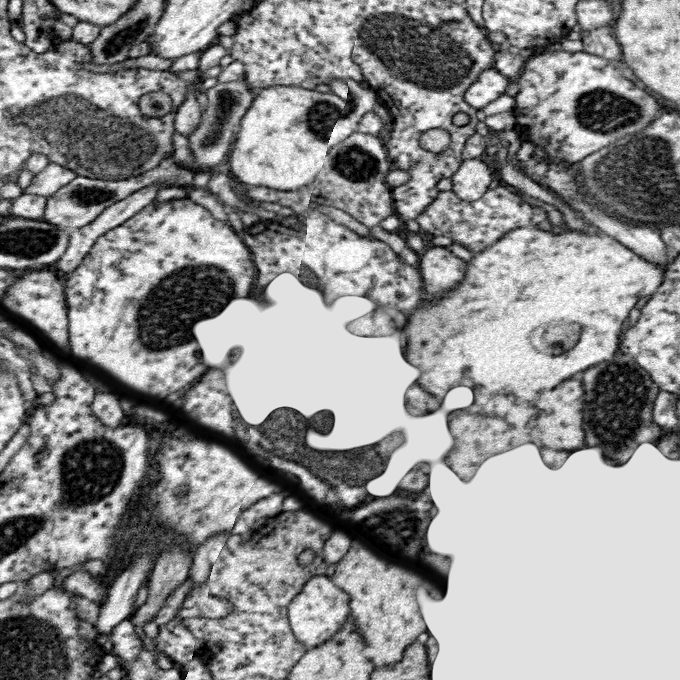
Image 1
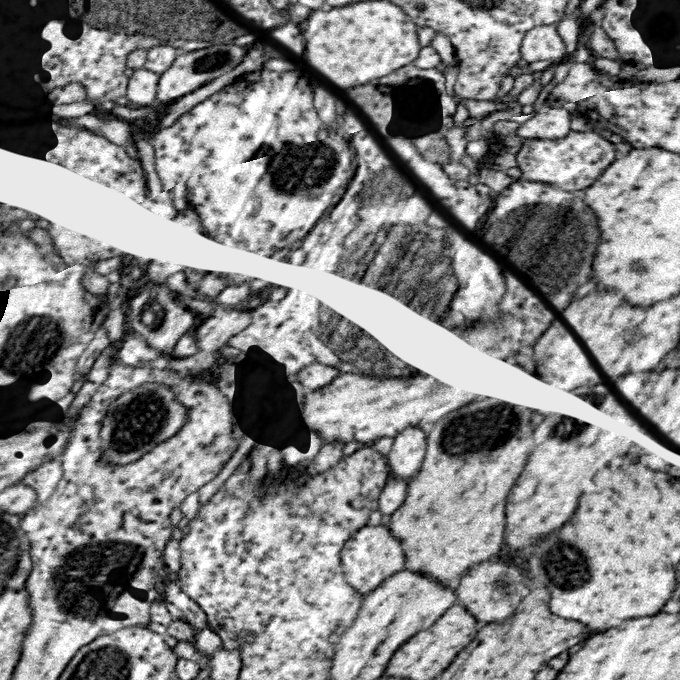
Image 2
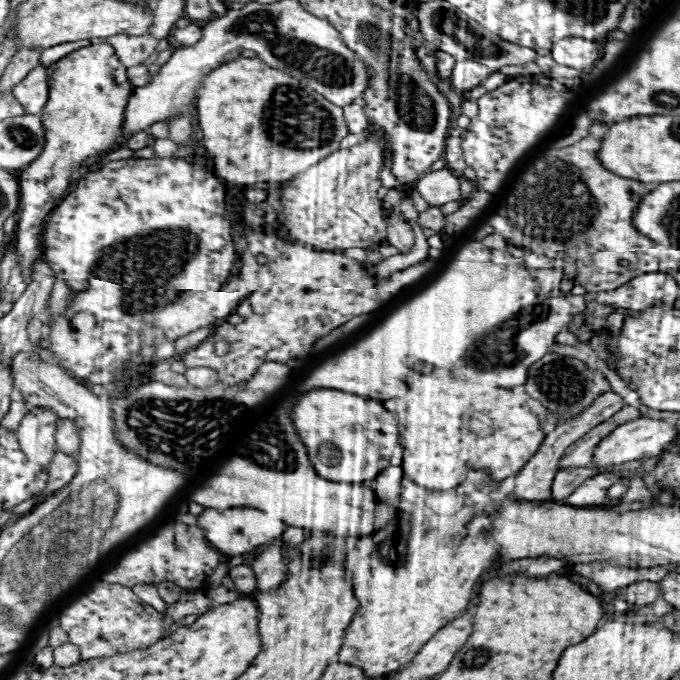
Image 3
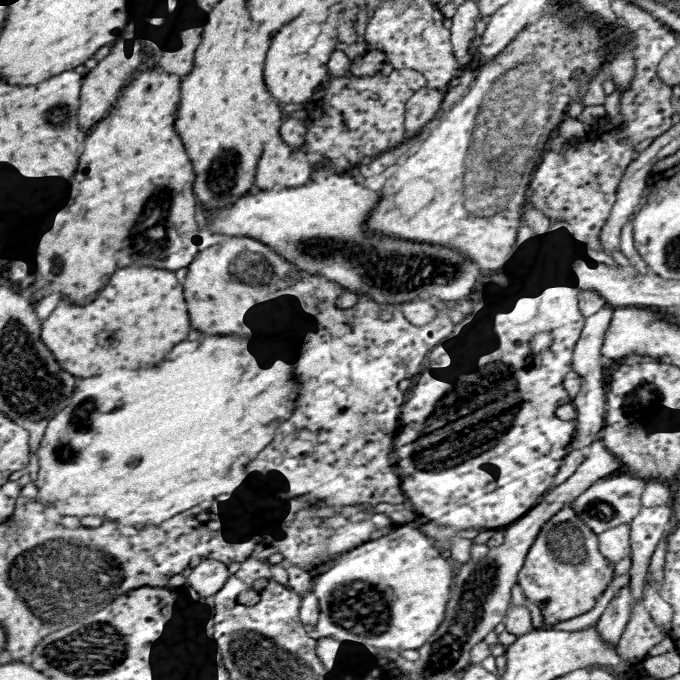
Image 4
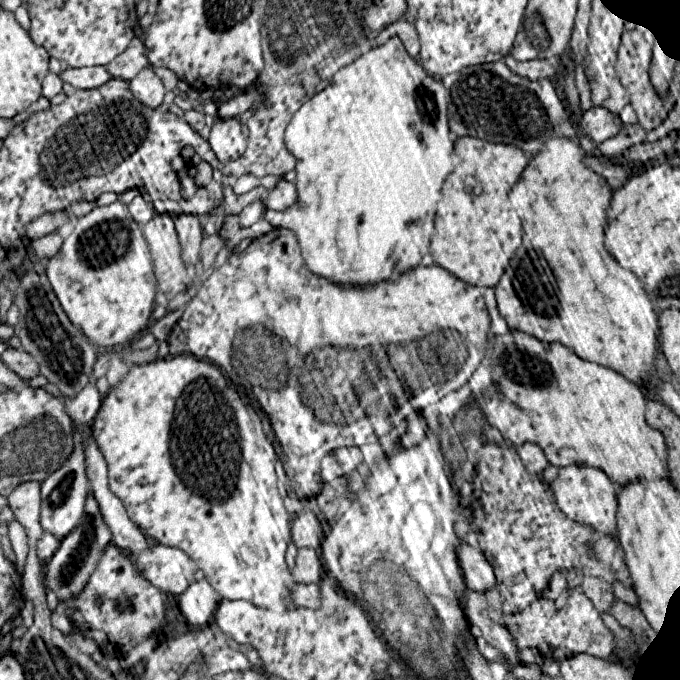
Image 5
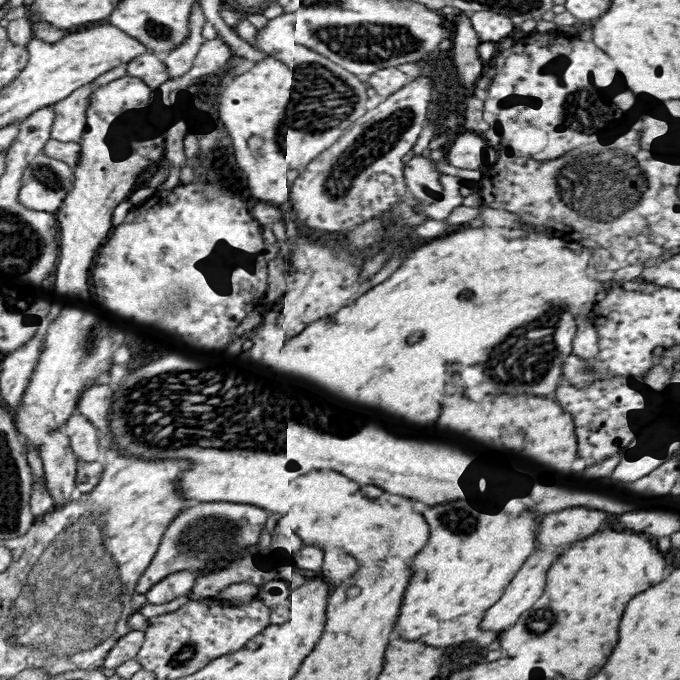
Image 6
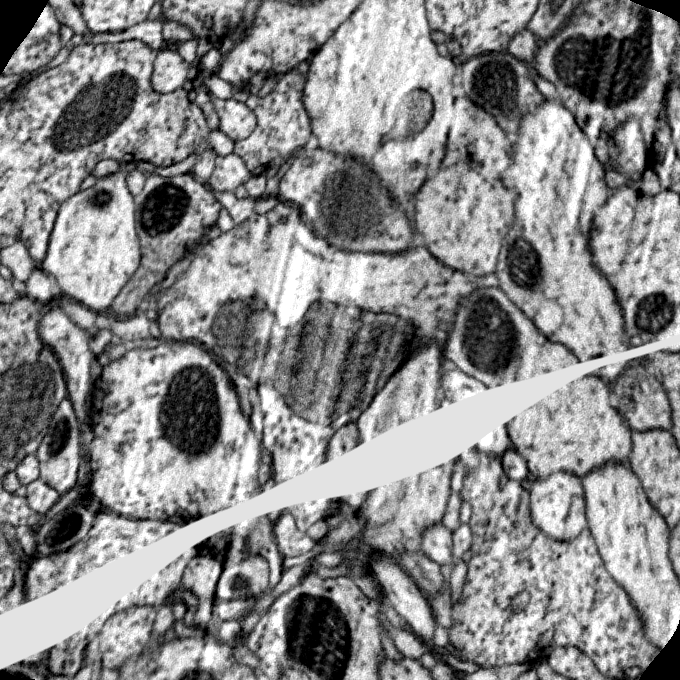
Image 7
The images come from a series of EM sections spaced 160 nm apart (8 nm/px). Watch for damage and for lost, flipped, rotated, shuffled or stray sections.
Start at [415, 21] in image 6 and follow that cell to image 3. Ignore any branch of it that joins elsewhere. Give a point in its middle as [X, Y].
[286, 38]

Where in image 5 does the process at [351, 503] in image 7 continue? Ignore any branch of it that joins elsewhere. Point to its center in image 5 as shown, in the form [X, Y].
[343, 462]

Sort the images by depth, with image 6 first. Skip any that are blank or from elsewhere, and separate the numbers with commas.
6, 3, 4, 5, 1, 7, 2

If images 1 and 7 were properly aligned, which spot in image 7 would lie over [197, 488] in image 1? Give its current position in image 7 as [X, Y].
[387, 552]

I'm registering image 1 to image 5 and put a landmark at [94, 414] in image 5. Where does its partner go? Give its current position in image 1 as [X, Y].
[163, 192]

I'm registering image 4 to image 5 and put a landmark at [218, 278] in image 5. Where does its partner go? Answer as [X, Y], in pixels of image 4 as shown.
[325, 505]

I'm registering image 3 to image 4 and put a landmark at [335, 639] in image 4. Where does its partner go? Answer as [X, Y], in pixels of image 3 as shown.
[331, 90]

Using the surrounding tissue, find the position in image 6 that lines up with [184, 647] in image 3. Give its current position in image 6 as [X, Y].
[256, 658]

